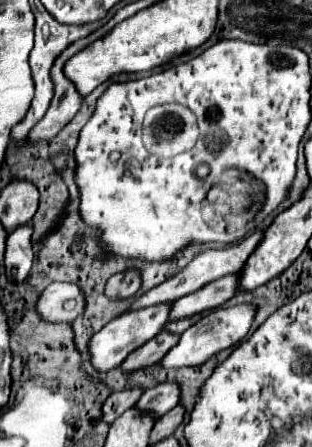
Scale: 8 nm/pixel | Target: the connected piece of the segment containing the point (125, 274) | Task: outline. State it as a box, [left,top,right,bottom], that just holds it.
[106,269,142,297]

